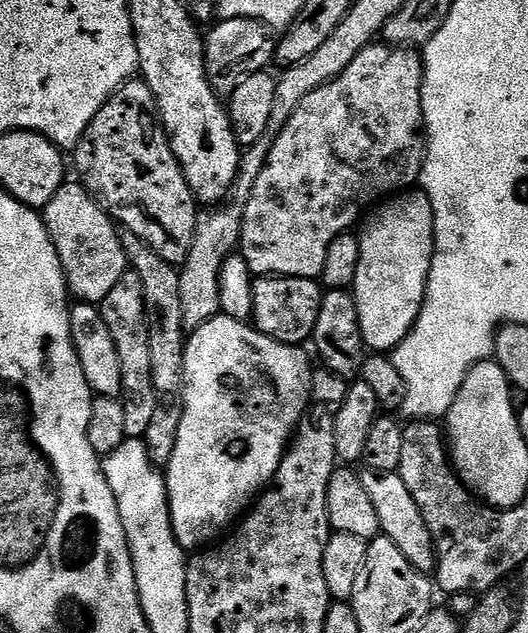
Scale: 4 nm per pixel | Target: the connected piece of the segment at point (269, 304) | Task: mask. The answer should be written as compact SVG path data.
M263 276L253 281L252 327L280 344L304 345L312 341L323 288L317 280L298 276Z

